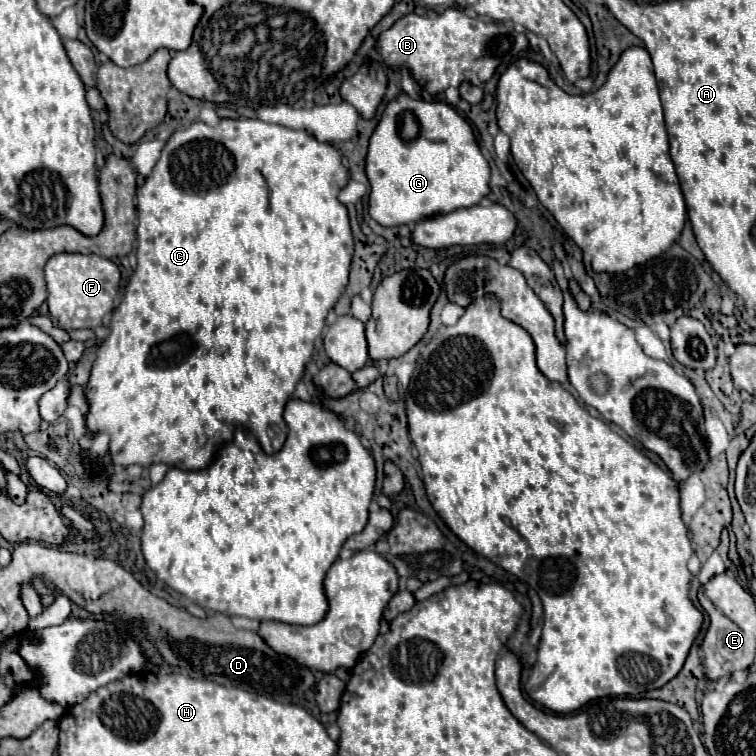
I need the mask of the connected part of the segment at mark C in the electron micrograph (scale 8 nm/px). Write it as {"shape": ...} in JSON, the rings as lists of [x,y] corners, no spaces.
{"shape":[[[202,102],[202,108],[200,108],[200,114],[198,114],[198,120],[192,122],[186,130],[180,130],[180,132],[174,132],[164,150],[162,150],[162,156],[160,160],[156,162],[156,166],[152,168],[152,172],[146,176],[144,184],[138,188],[136,192],[136,210],[138,210],[138,228],[136,228],[136,270],[132,274],[132,278],[128,280],[128,286],[124,290],[124,296],[118,304],[118,308],[112,312],[112,318],[110,318],[110,332],[108,336],[102,340],[102,344],[98,346],[96,350],[96,360],[92,364],[92,370],[90,370],[90,380],[84,388],[84,394],[86,394],[86,400],[88,400],[88,414],[86,414],[86,432],[96,436],[96,434],[108,434],[110,436],[110,444],[108,444],[108,452],[110,452],[110,460],[112,464],[120,464],[120,466],[132,466],[132,464],[138,464],[138,466],[150,466],[150,464],[158,464],[158,462],[164,462],[168,466],[174,466],[174,468],[180,468],[180,470],[204,470],[208,468],[208,464],[214,460],[214,456],[222,450],[224,444],[230,442],[232,434],[234,434],[234,428],[238,426],[244,426],[248,428],[250,432],[254,432],[254,436],[258,438],[262,450],[266,454],[274,454],[278,452],[282,446],[284,446],[284,440],[286,440],[286,434],[288,434],[288,426],[282,418],[282,412],[284,412],[284,404],[286,400],[294,394],[294,386],[296,382],[302,378],[304,370],[306,370],[306,364],[314,352],[314,340],[320,336],[322,328],[324,328],[324,320],[326,320],[326,314],[328,310],[332,310],[332,306],[336,304],[336,300],[340,298],[340,294],[344,292],[346,284],[348,284],[348,270],[350,270],[350,260],[352,260],[352,252],[354,252],[354,242],[352,242],[352,232],[350,232],[350,222],[348,222],[348,212],[344,208],[344,204],[340,204],[336,200],[338,192],[346,186],[348,182],[348,170],[346,166],[342,166],[342,160],[340,160],[340,154],[334,146],[330,144],[324,144],[324,142],[318,142],[314,136],[310,136],[308,132],[304,130],[294,130],[294,128],[286,128],[286,126],[280,126],[280,124],[270,124],[270,122],[262,122],[262,120],[230,120],[230,118],[221,118],[218,116],[215,105],[211,102]]]}

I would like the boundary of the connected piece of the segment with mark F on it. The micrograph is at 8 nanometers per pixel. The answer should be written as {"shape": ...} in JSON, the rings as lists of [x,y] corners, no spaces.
{"shape":[[[56,254],[46,264],[46,282],[46,302],[54,320],[64,328],[96,328],[102,326],[106,316],[114,310],[120,270],[112,260],[98,254]]]}

